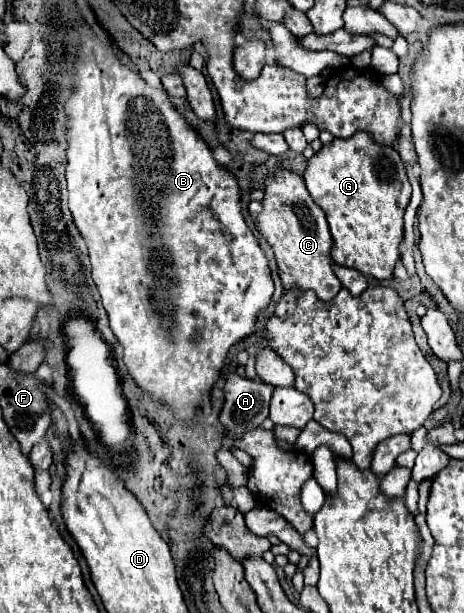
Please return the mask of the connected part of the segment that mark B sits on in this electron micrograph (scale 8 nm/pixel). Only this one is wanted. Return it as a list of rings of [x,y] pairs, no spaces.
[[[82,23],[80,29],[82,43],[78,47],[78,63],[76,63],[76,81],[74,81],[74,93],[66,101],[66,115],[68,115],[68,167],[66,167],[66,181],[68,181],[68,205],[74,217],[76,227],[80,229],[92,263],[92,279],[100,291],[102,305],[110,319],[110,329],[118,337],[118,341],[124,347],[124,363],[136,381],[138,387],[148,391],[154,399],[160,399],[166,405],[172,405],[176,411],[176,417],[186,421],[194,415],[196,407],[202,403],[202,393],[210,393],[212,385],[216,383],[220,369],[224,365],[224,359],[228,355],[228,349],[238,343],[242,337],[254,333],[256,315],[260,309],[264,309],[270,303],[270,297],[274,293],[274,283],[270,277],[268,261],[244,223],[242,217],[242,205],[240,205],[240,191],[234,175],[230,175],[224,167],[220,167],[214,157],[210,155],[208,145],[200,139],[196,131],[190,131],[184,117],[178,115],[178,111],[170,105],[168,95],[164,91],[152,89],[138,73],[128,69],[118,55],[92,31],[90,25]]]

